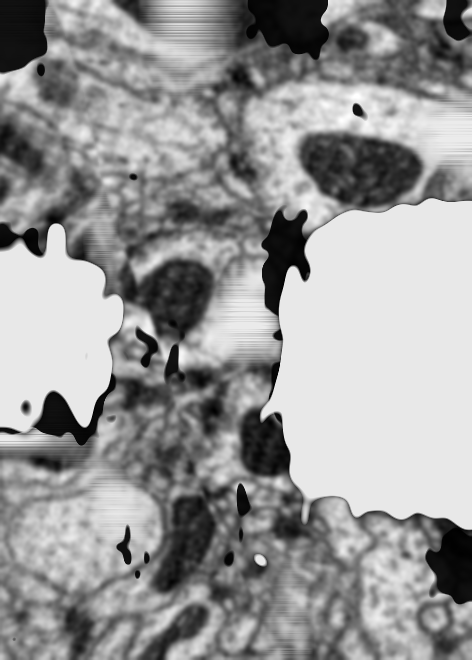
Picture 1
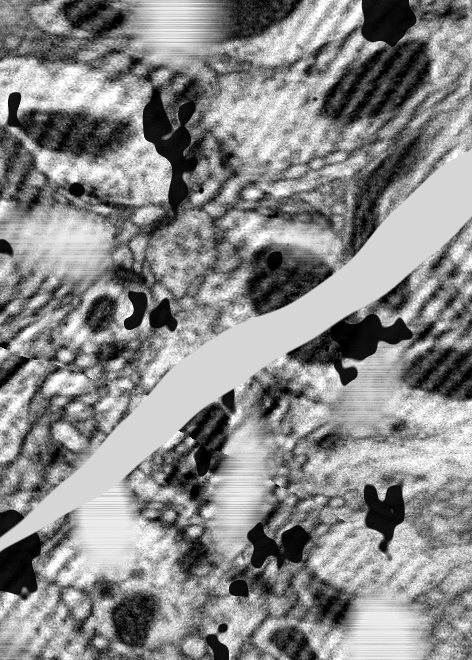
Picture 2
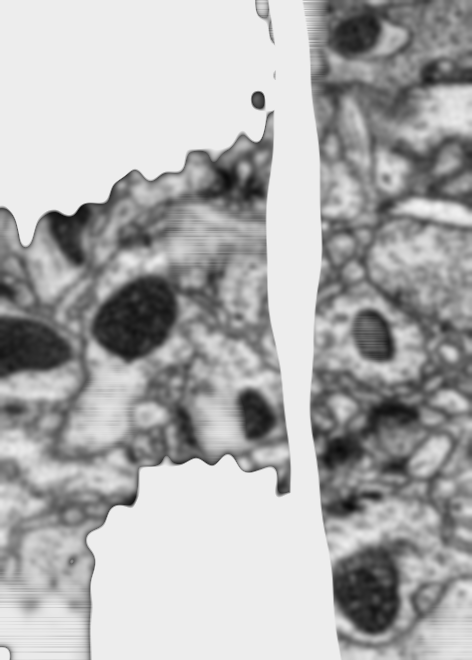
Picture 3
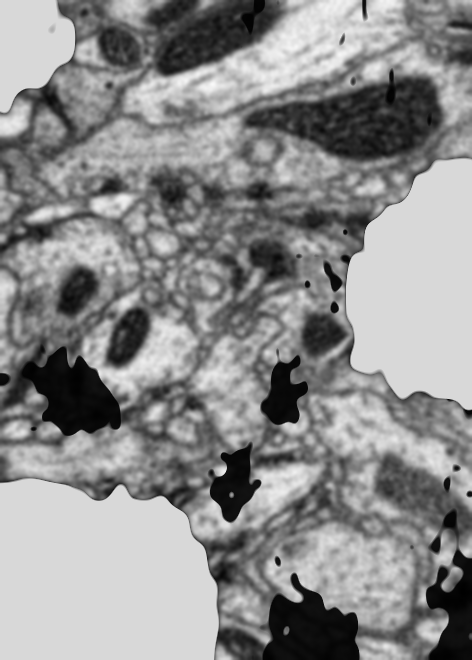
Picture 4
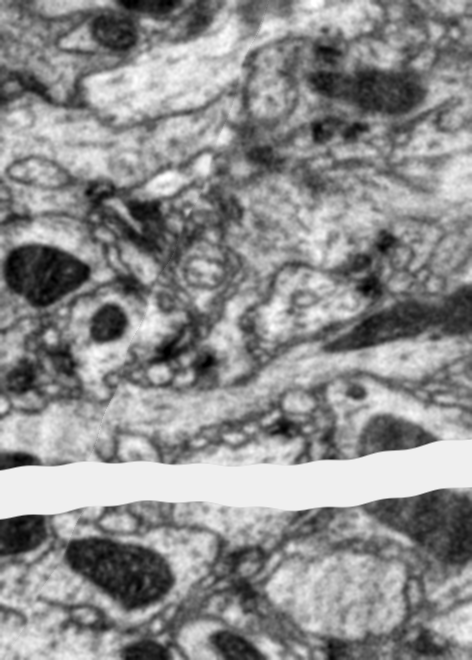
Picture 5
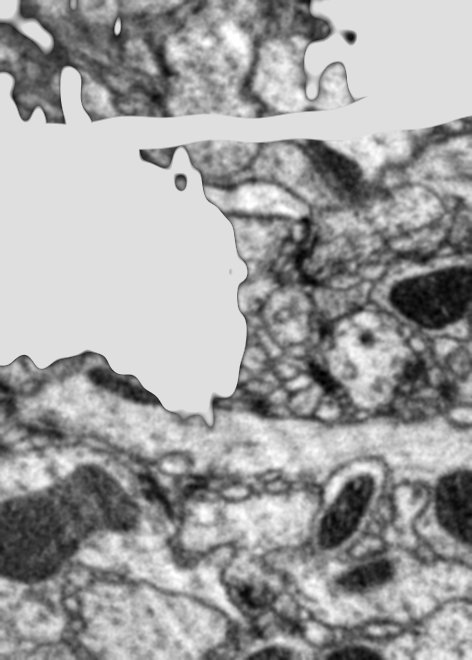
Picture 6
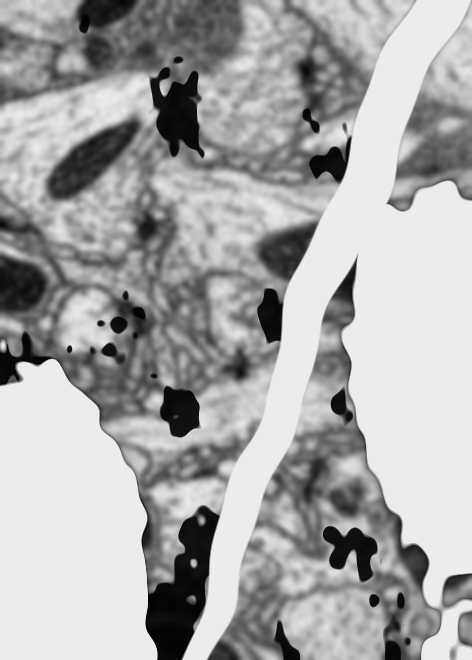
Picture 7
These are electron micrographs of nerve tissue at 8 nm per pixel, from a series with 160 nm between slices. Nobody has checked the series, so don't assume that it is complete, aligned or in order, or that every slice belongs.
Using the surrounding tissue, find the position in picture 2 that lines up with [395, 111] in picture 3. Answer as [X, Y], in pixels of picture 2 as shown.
[47, 91]

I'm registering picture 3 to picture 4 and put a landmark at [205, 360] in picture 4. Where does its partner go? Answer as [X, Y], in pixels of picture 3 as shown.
[256, 359]

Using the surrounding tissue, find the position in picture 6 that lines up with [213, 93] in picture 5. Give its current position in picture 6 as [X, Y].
[262, 102]

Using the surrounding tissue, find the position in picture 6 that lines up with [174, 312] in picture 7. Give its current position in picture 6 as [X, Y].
[282, 346]

